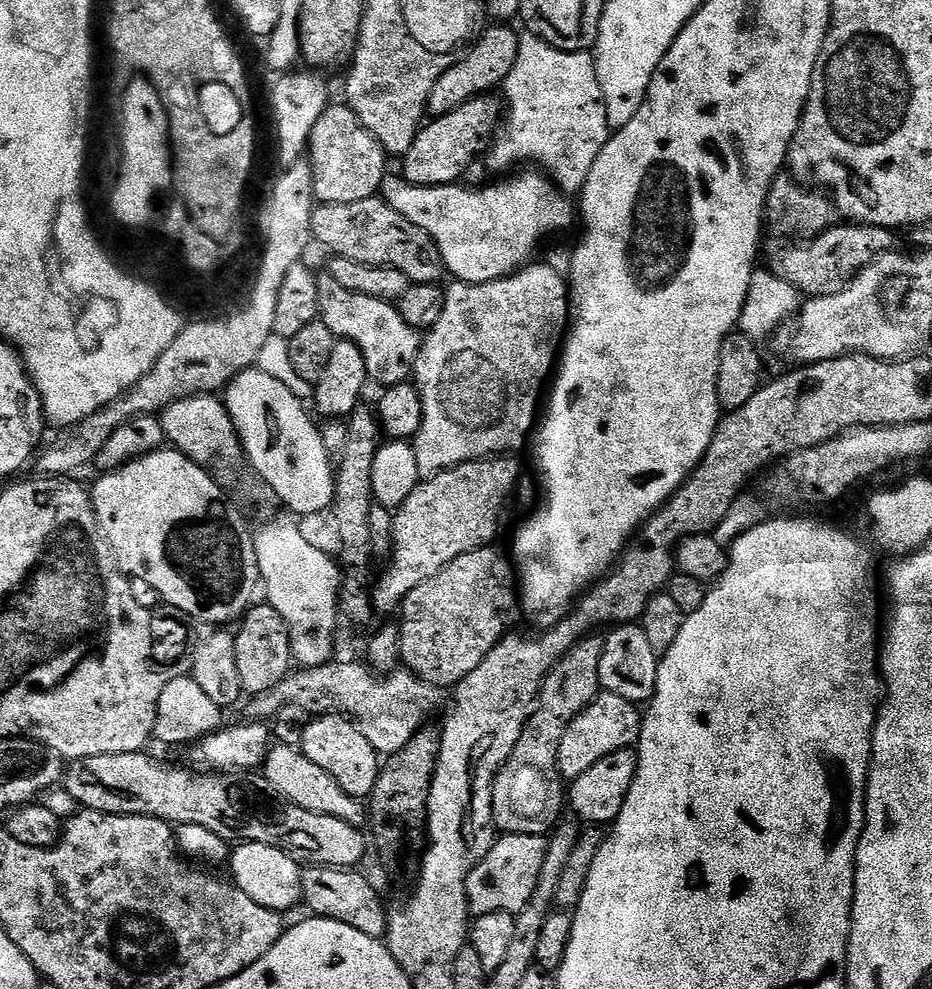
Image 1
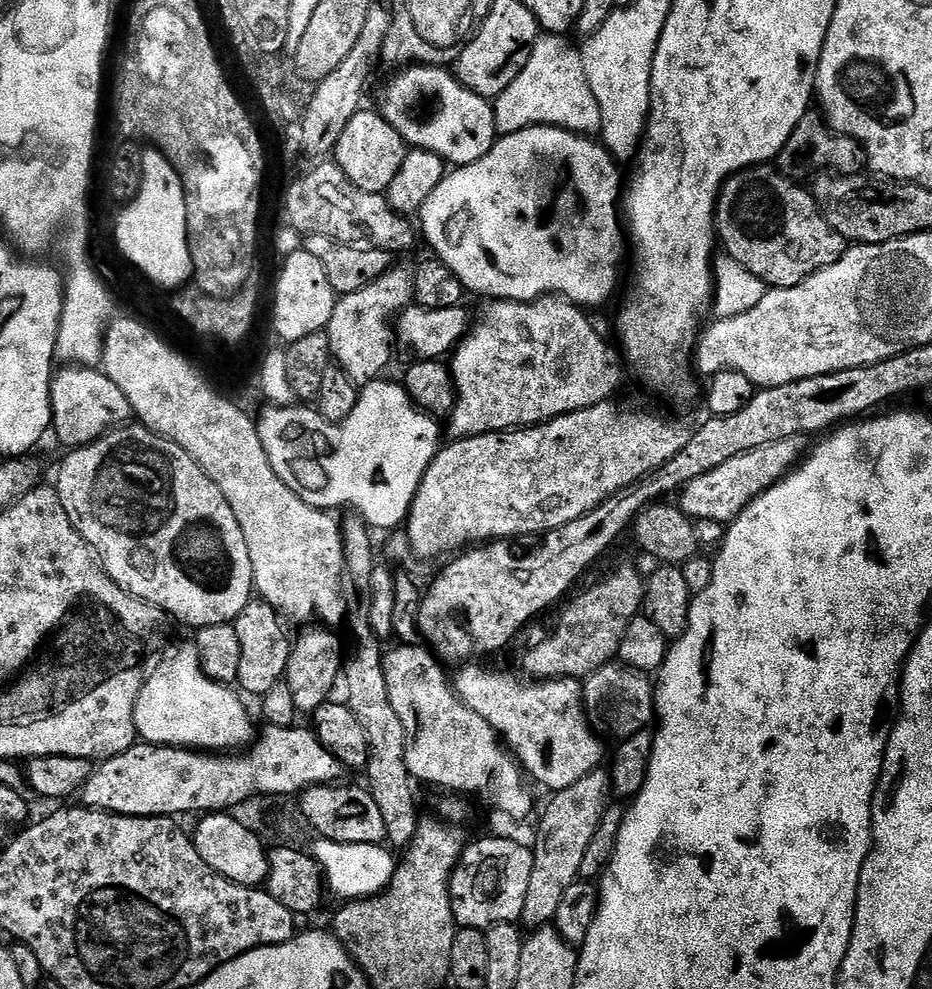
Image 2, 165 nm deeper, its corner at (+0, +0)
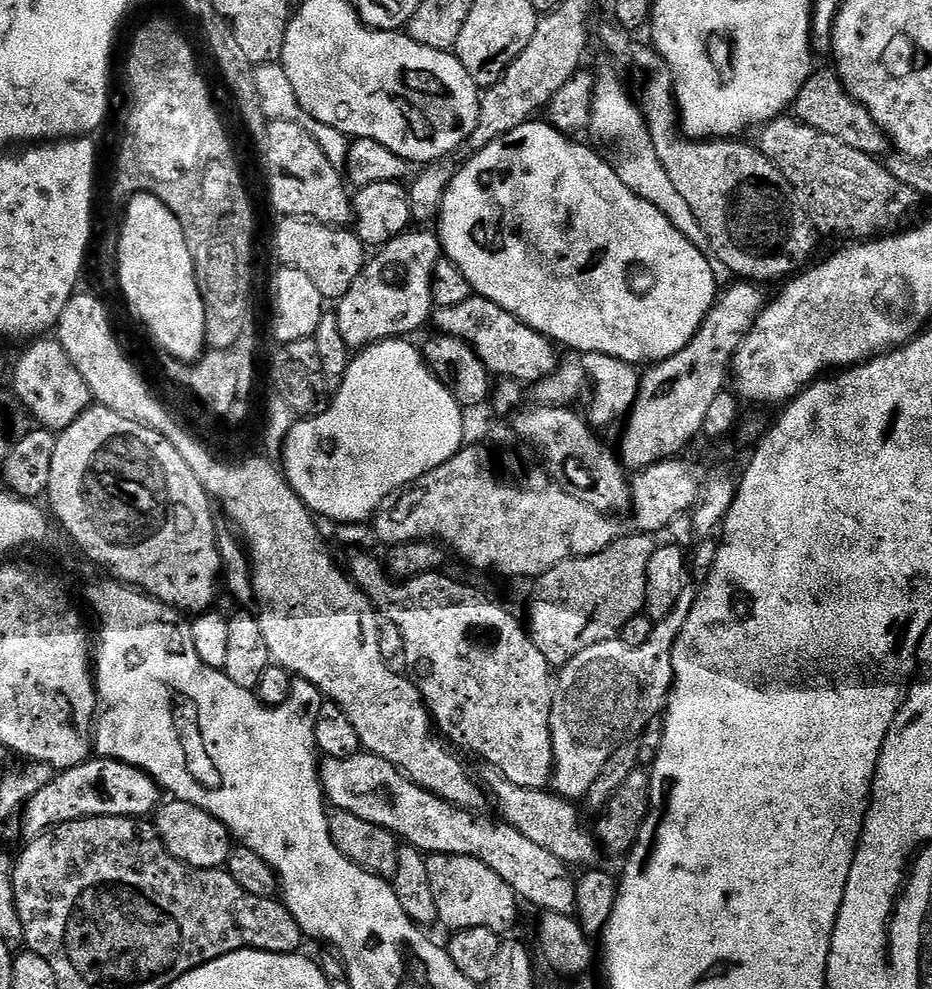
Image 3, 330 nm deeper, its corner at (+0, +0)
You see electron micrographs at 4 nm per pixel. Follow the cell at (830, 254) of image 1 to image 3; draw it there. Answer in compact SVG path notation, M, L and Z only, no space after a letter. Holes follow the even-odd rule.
M609 22L600 32L600 44L616 60L625 60L633 64L640 72L645 72L644 93L638 96L640 113L644 116L644 125L650 130L658 162L674 182L675 189L685 196L688 206L693 210L698 222L706 230L711 246L711 255L717 256L719 263L729 268L733 277L748 282L764 280L787 281L797 275L813 259L818 233L812 217L808 215L795 192L787 187L780 171L760 153L759 147L743 144L740 138L722 140L694 140L682 134L680 113L676 110L676 94L672 91L672 82L662 61L651 47L643 48L633 33L625 32L615 23Z

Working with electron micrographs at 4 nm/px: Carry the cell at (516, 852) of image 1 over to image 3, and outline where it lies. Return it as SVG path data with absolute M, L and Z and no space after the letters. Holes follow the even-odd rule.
M429 855L430 894L434 894L434 906L438 906L437 921L452 928L453 933L467 928L485 928L497 934L505 934L516 920L518 897L510 885L482 861L468 856Z

